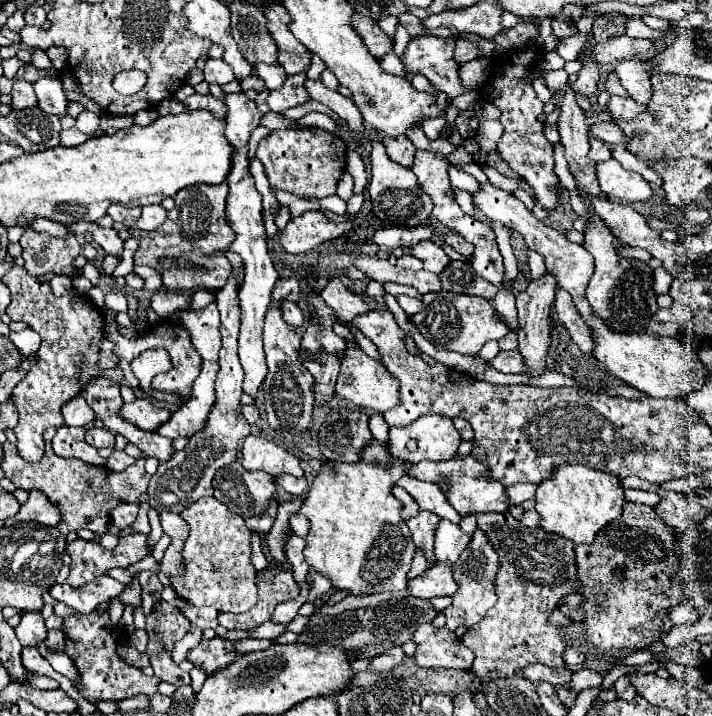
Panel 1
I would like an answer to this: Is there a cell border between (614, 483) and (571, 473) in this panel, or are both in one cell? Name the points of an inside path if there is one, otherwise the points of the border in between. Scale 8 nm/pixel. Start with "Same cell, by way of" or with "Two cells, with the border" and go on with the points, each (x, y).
Same cell, by way of (605, 489), (596, 483)

